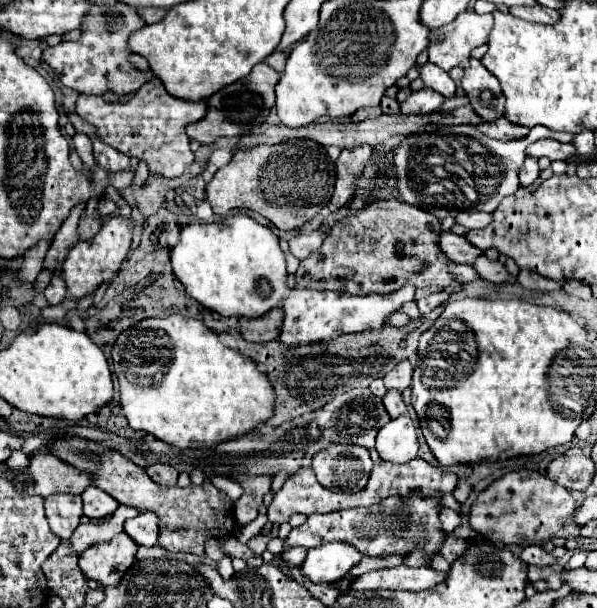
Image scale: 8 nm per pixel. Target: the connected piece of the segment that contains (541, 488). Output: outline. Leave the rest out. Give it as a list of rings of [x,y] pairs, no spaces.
[[[517,470],[495,480],[485,492],[479,494],[475,506],[471,508],[469,524],[473,526],[473,530],[477,530],[493,542],[523,542],[523,546],[529,546],[551,540],[563,528],[565,520],[573,516],[575,510],[575,500],[563,486],[539,472]]]

